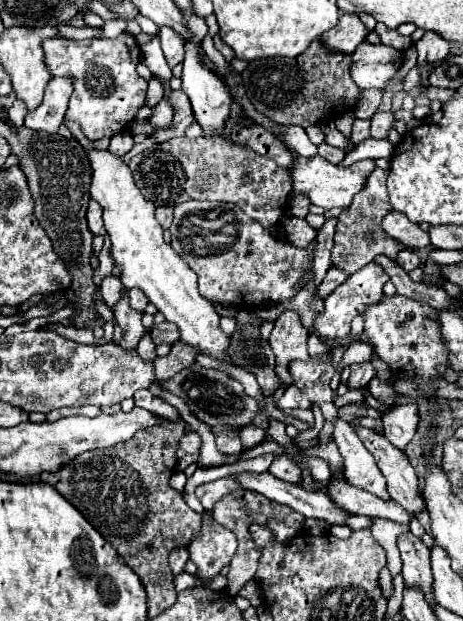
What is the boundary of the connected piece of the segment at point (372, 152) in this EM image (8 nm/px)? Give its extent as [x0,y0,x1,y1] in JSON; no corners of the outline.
[337,138,395,168]

